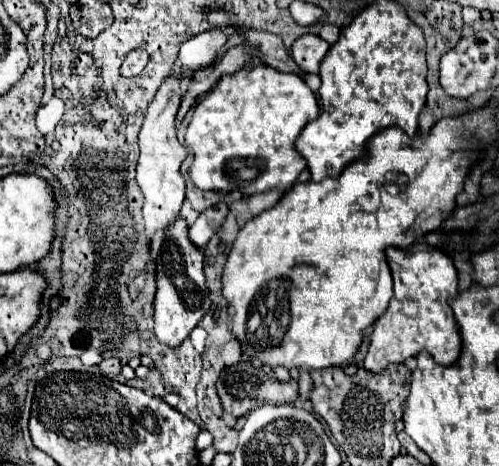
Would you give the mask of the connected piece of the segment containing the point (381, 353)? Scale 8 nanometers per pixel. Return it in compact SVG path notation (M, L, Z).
M415 242L407 250L391 246L385 254L393 274L395 294L385 314L375 320L363 368L381 374L389 364L415 358L423 350L429 352L437 364L453 364L459 358L461 334L449 306L449 300L457 296L457 270L451 258L425 242Z

